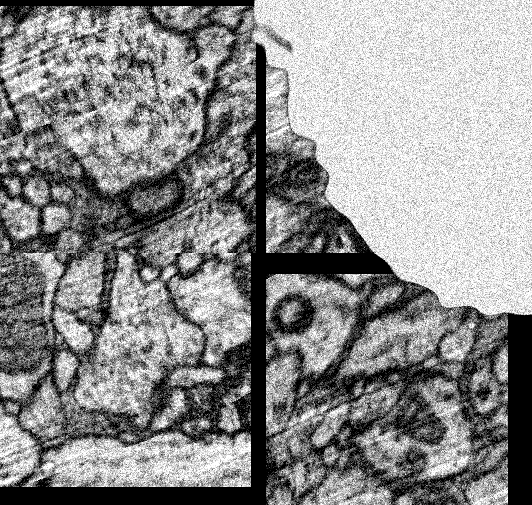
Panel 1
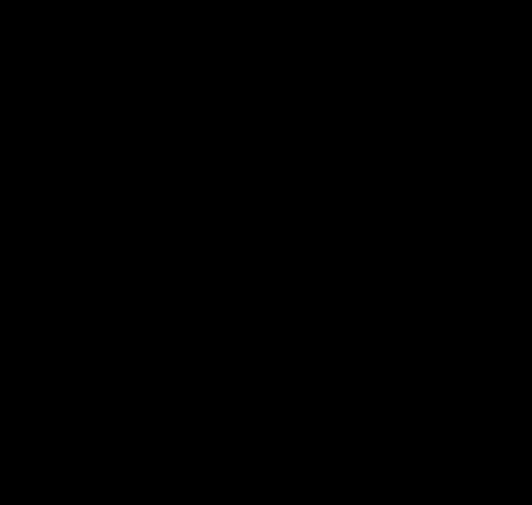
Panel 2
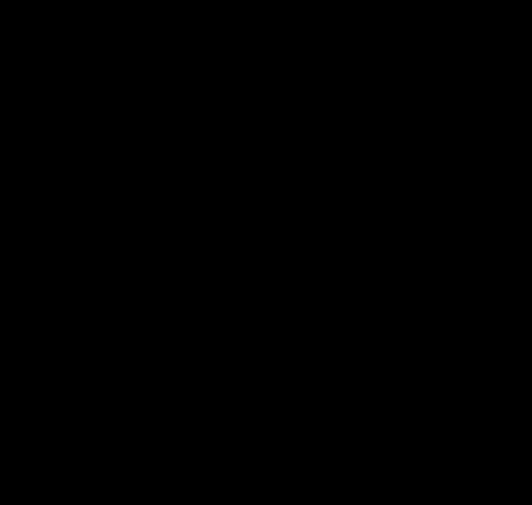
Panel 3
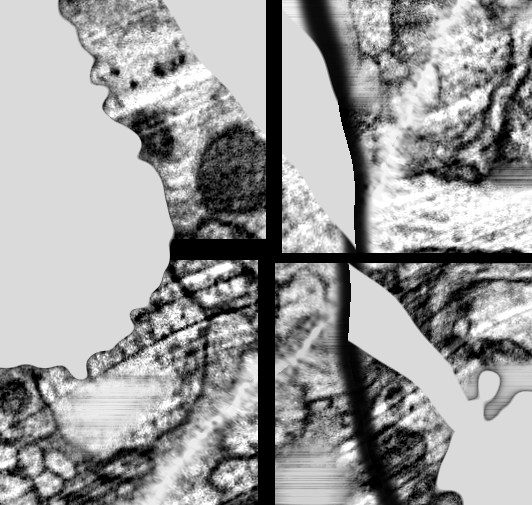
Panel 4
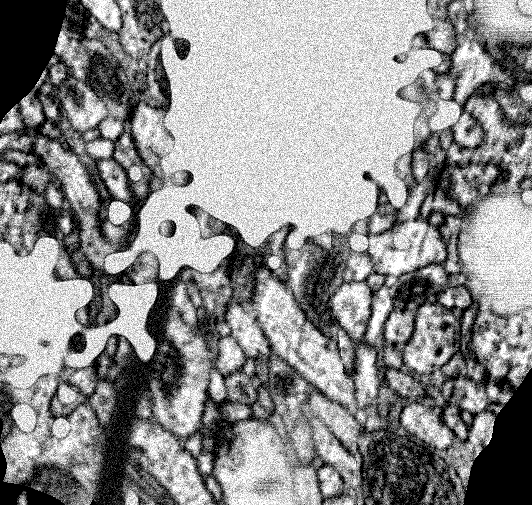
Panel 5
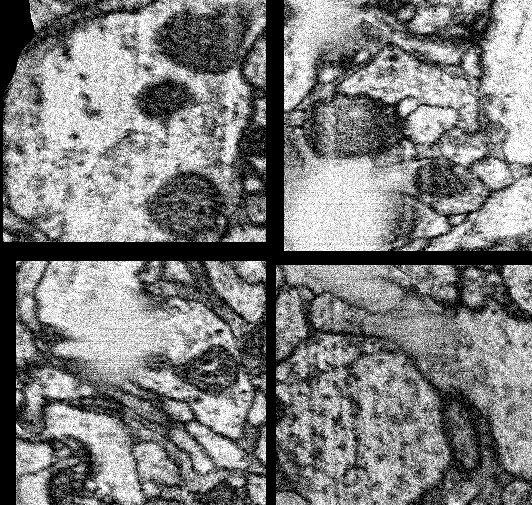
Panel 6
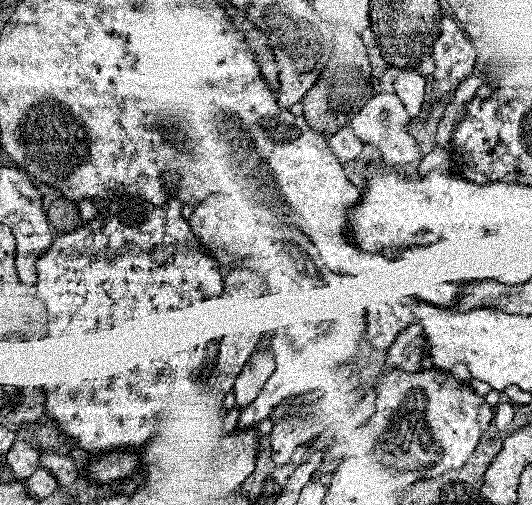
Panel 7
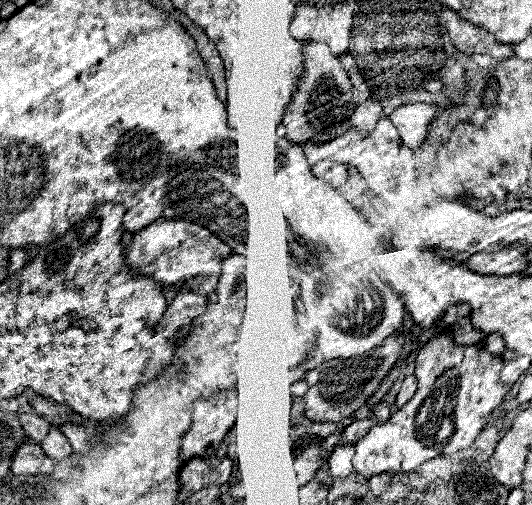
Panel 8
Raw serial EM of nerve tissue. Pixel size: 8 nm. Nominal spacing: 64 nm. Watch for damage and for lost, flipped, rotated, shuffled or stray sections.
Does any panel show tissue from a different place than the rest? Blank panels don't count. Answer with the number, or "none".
5

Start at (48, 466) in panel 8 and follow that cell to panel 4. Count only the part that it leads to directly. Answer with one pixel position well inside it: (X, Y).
(12, 493)

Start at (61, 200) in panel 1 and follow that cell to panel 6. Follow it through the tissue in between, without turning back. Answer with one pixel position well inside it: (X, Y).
(456, 501)

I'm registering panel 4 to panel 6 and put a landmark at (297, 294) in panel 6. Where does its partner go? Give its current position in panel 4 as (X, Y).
(246, 298)

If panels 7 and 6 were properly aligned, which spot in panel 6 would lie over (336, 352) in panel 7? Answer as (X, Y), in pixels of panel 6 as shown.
(99, 430)

